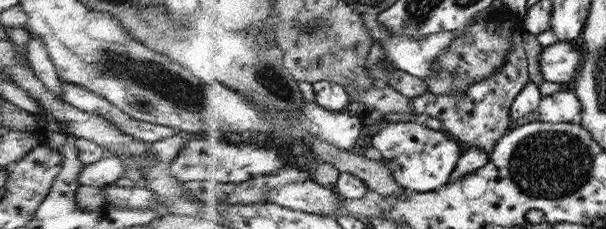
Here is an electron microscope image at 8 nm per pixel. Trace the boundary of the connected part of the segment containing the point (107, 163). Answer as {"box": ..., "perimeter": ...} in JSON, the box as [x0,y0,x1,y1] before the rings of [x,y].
{"box":[77,154,125,187],"perimeter":[[[114,154],[104,155],[98,162],[83,165],[77,174],[80,185],[104,187],[125,174],[125,166]]]}

